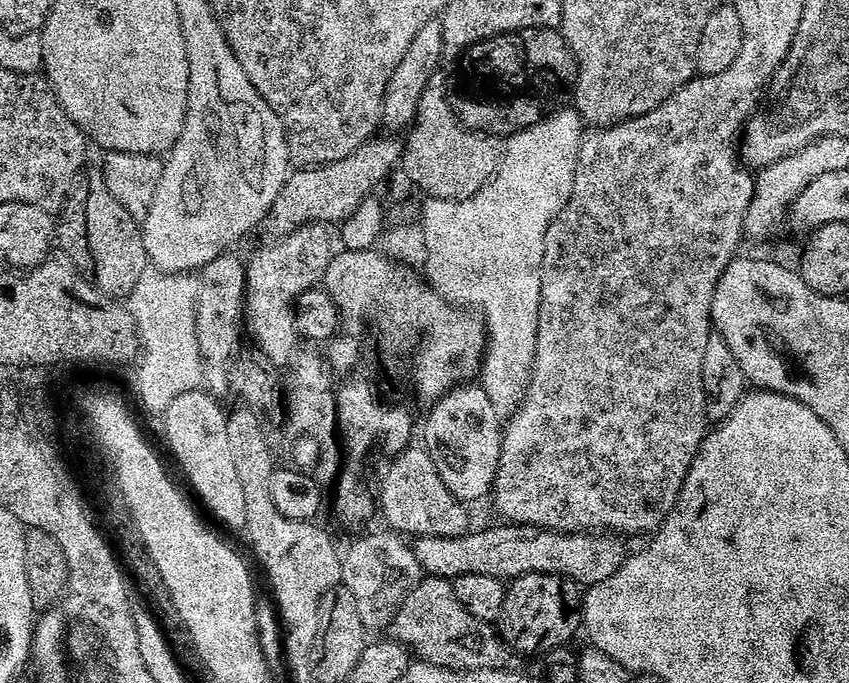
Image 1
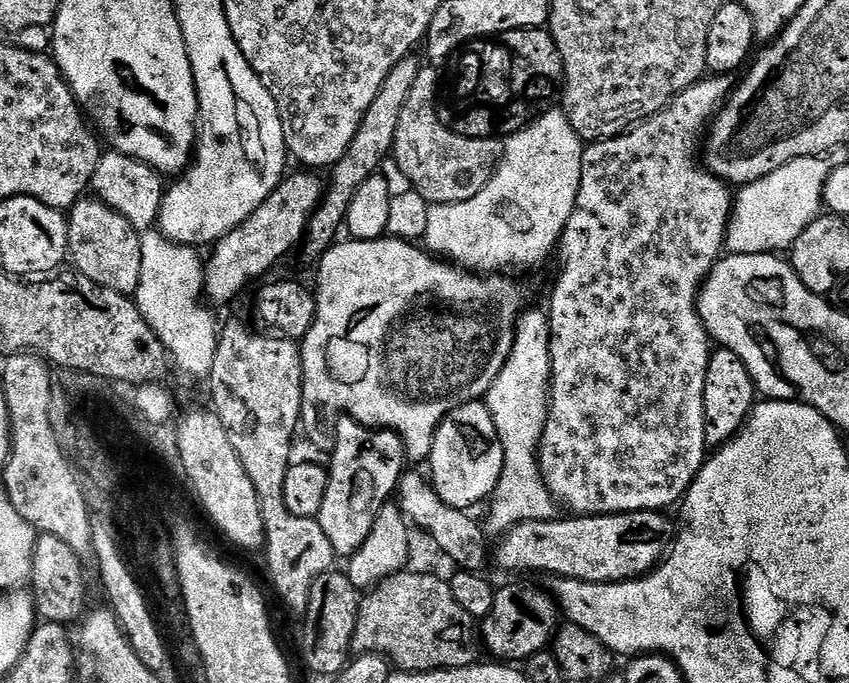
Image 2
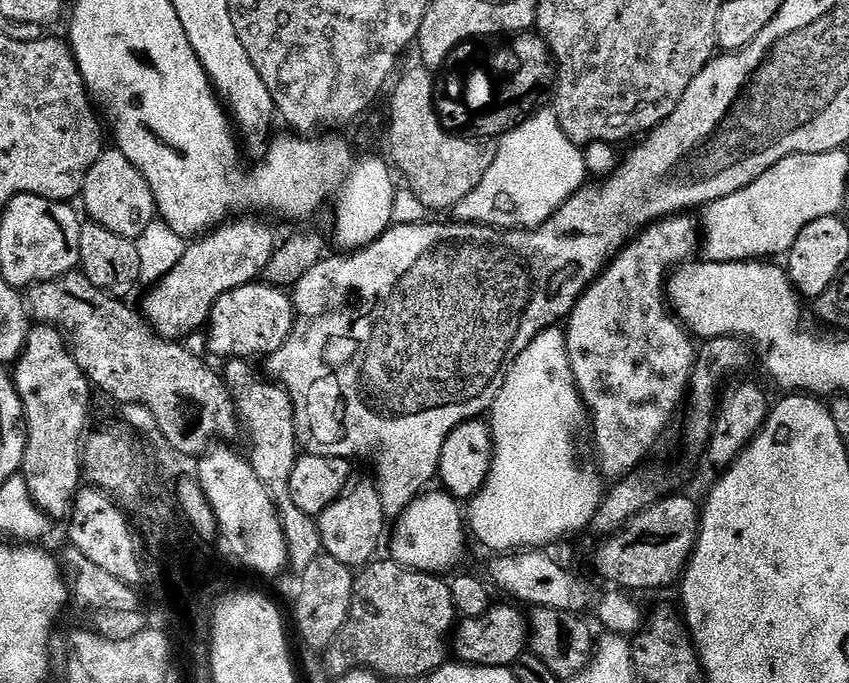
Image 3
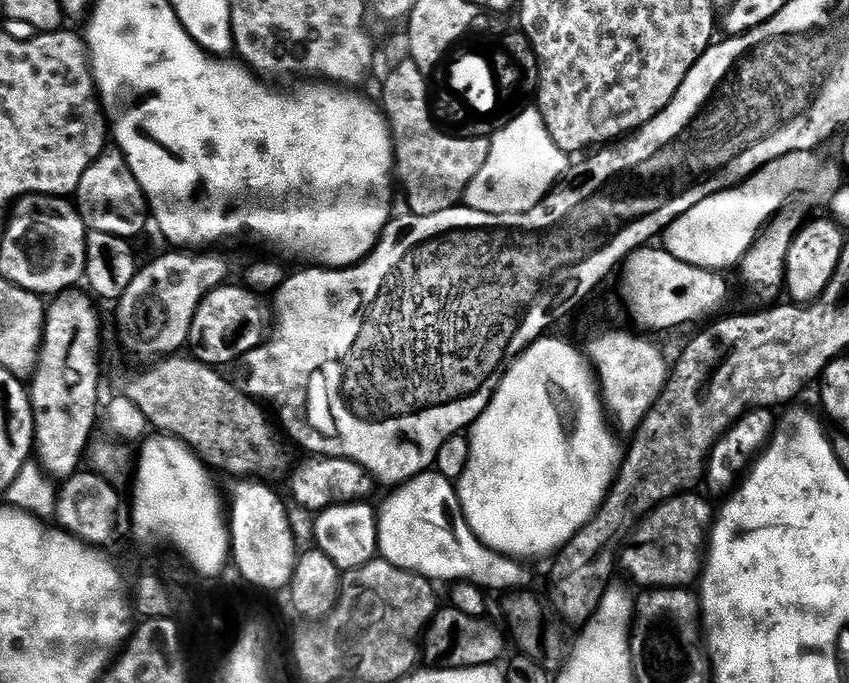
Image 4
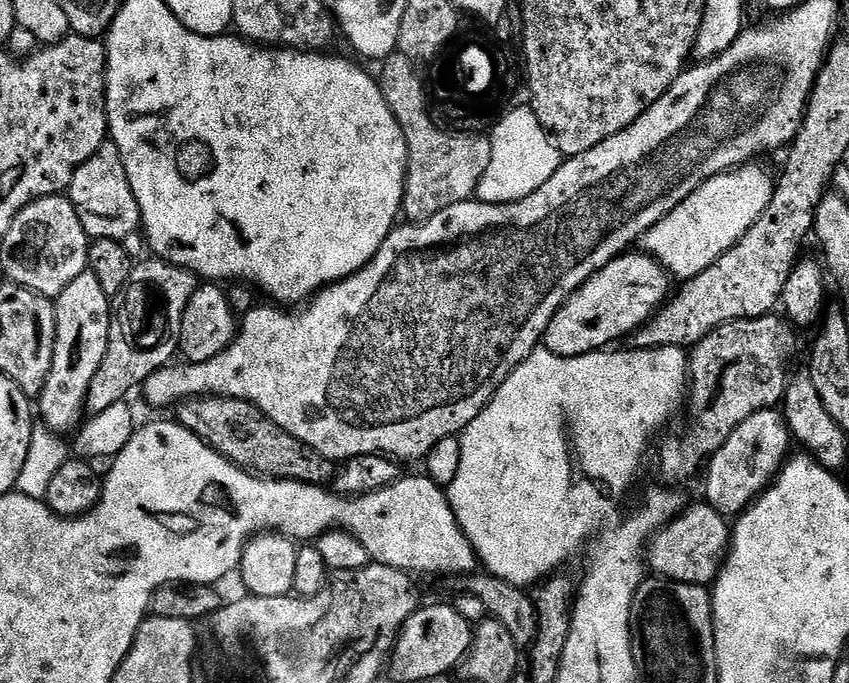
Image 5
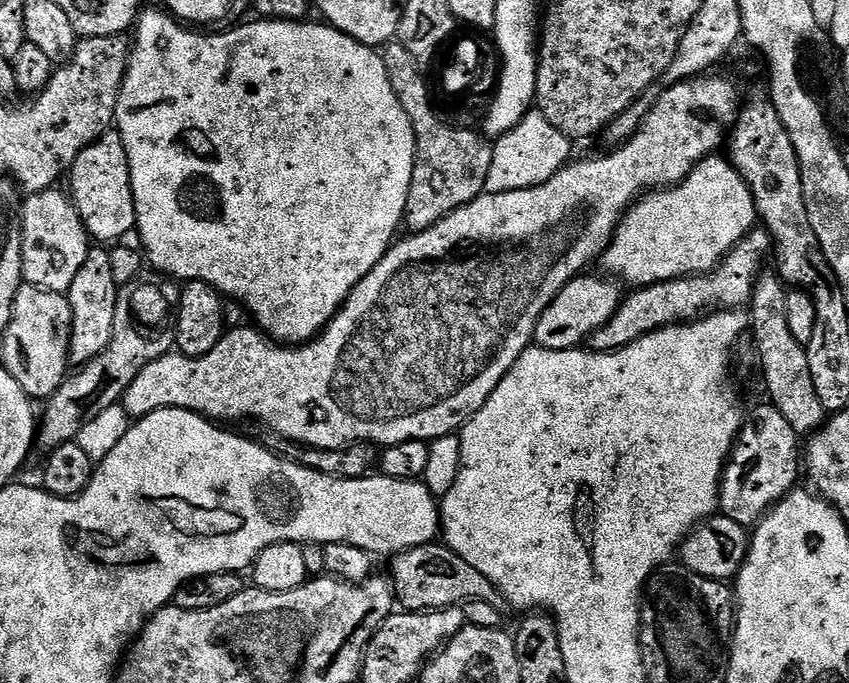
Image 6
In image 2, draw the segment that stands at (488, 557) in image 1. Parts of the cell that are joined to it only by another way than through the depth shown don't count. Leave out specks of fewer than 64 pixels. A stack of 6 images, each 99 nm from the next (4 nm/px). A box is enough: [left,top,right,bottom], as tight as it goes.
[494,512,678,584]

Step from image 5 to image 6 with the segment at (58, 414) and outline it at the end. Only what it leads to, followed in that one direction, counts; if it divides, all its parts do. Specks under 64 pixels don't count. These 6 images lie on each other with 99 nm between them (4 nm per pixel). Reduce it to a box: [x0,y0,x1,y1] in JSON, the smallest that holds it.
[66,246,118,366]

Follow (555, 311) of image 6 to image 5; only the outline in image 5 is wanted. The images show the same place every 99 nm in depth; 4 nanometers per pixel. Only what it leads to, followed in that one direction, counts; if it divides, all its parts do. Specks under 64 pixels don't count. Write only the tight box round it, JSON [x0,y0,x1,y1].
[543,250,674,356]

